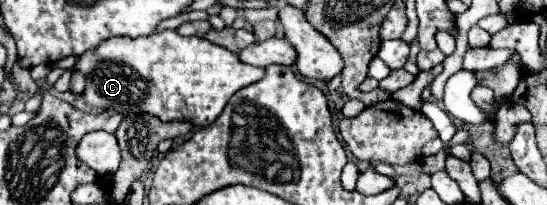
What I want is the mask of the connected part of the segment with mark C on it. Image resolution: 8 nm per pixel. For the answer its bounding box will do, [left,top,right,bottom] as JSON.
[78,31,264,127]

